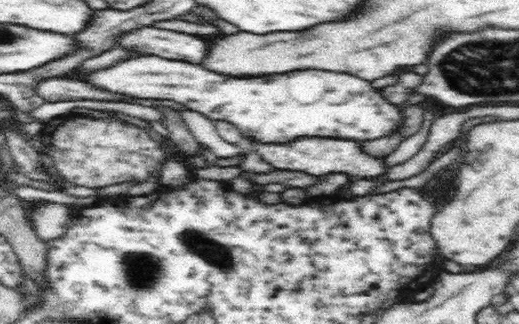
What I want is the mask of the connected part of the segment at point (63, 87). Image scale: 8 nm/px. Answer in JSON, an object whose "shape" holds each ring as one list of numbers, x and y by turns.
{"shape":[[49,79,39,85,39,95,45,101,113,101,113,103,137,103,139,99,125,94,113,93,91,85,87,81,73,79]]}

